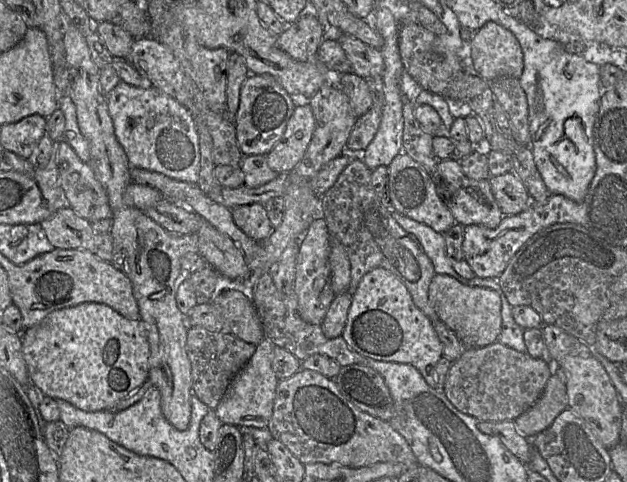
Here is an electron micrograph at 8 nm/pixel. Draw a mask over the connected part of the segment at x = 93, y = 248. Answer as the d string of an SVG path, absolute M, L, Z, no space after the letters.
M65 205L40 223L55 249L85 249L98 259L111 262L113 241L110 233L96 233L90 222Z

